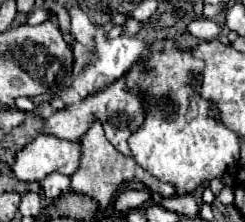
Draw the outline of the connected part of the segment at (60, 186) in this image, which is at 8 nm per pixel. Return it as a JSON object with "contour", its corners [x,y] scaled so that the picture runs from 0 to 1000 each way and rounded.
{"contour":[[[204,784],[171,811],[171,856],[180,856],[180,883],[196,892],[237,892],[253,865],[269,865],[286,838],[286,802],[261,793],[261,784]]]}

